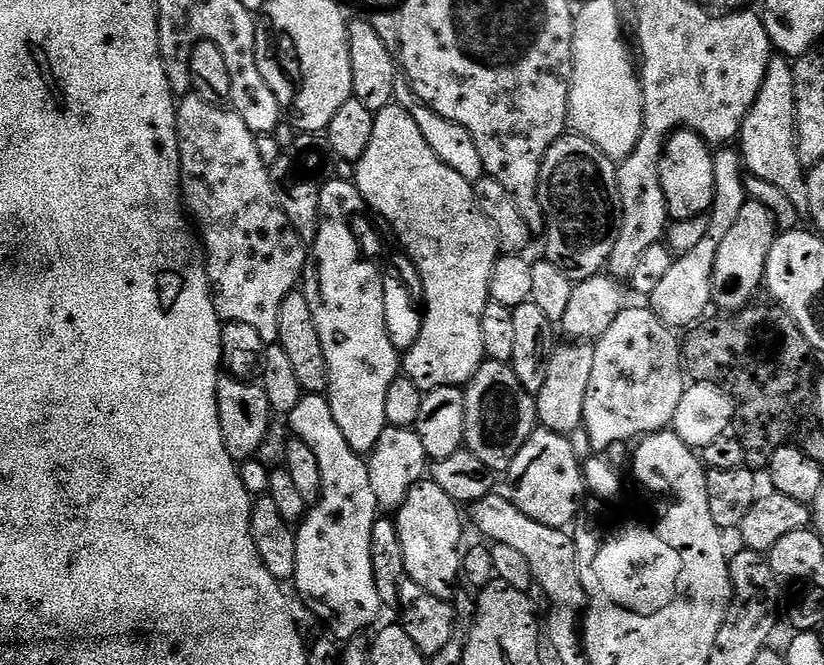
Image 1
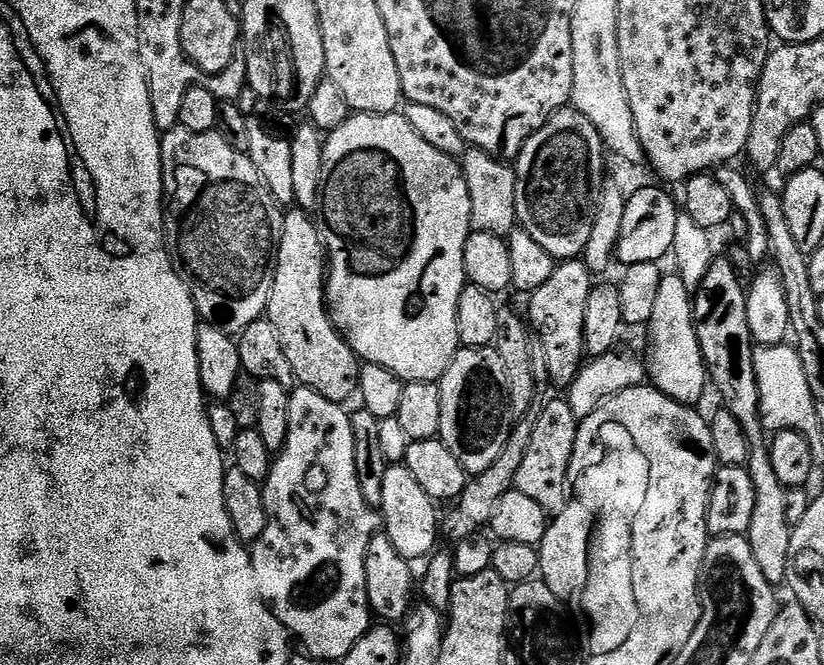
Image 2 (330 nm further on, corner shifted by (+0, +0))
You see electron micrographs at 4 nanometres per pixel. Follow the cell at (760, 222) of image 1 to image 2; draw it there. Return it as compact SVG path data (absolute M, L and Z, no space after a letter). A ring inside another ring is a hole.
M713 259L712 265L700 282L699 288L694 292L694 315L696 318L696 332L698 342L701 344L701 352L704 355L705 366L707 368L707 379L711 387L716 387L716 392L720 395L723 411L734 414L738 422L742 422L742 430L746 430L746 438L749 444L756 446L748 455L747 470L750 478L754 482L755 506L751 511L750 526L746 533L746 539L750 542L750 548L754 553L754 558L758 561L758 566L762 567L762 574L772 585L782 584L788 575L790 538L792 537L792 527L786 520L786 492L778 482L778 477L774 474L774 466L770 466L770 454L767 447L763 445L766 440L764 425L760 419L760 399L758 398L756 379L754 378L754 341L750 334L750 326L746 322L746 298L748 297L745 285L740 285L740 276L736 273L736 268L728 260Z

